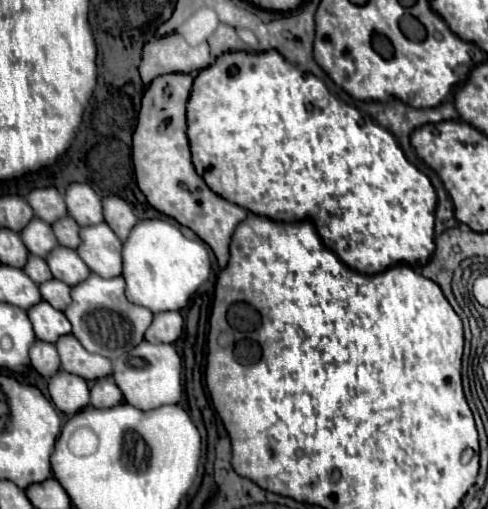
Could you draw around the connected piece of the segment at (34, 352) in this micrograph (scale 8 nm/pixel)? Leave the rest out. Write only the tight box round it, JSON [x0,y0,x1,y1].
[29,341,61,379]

